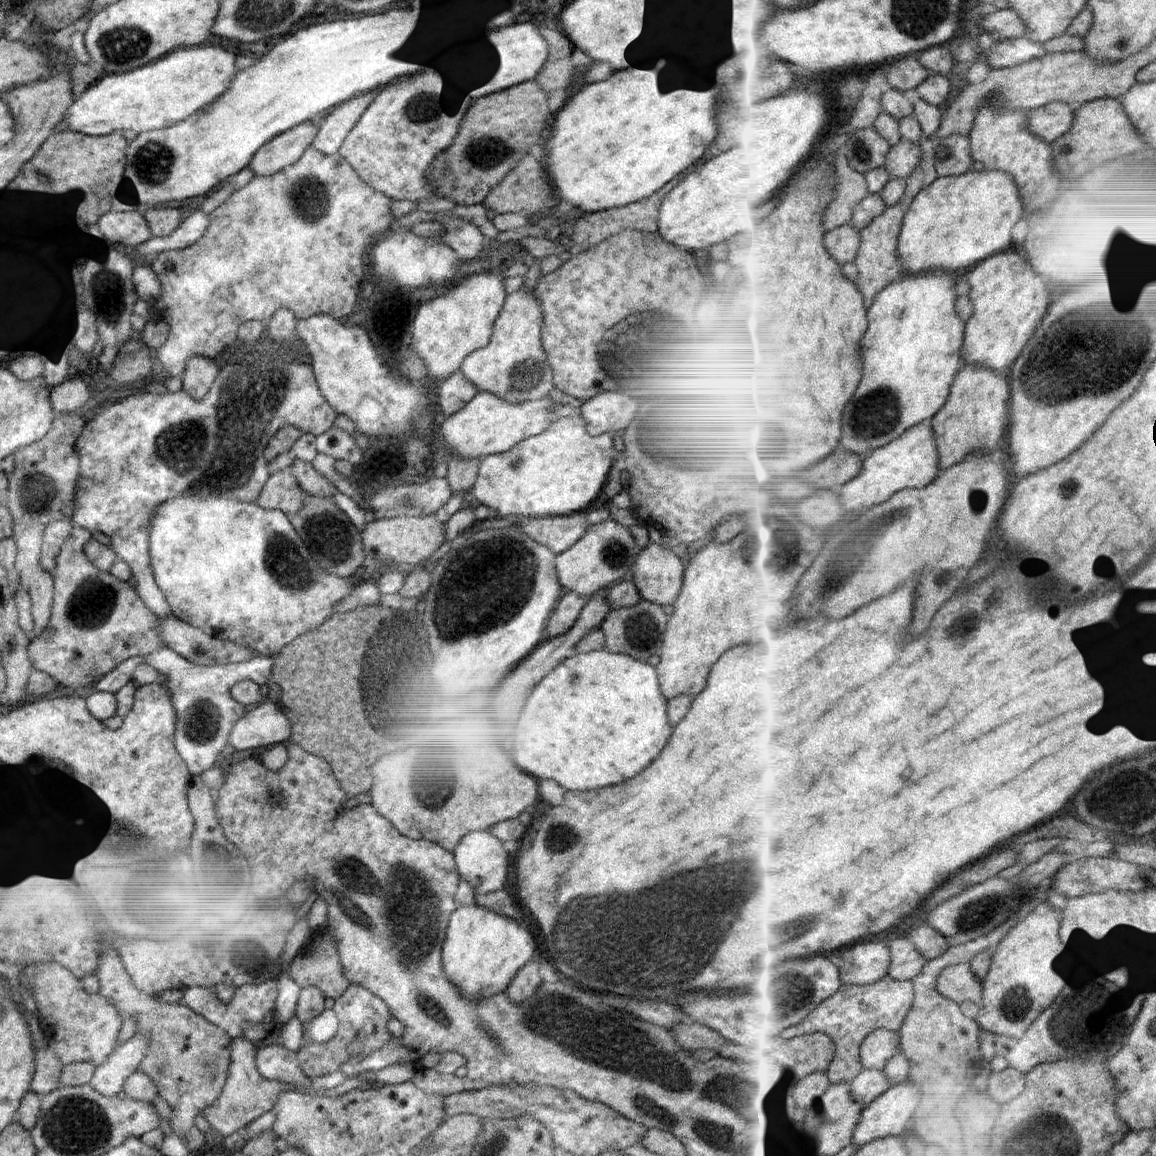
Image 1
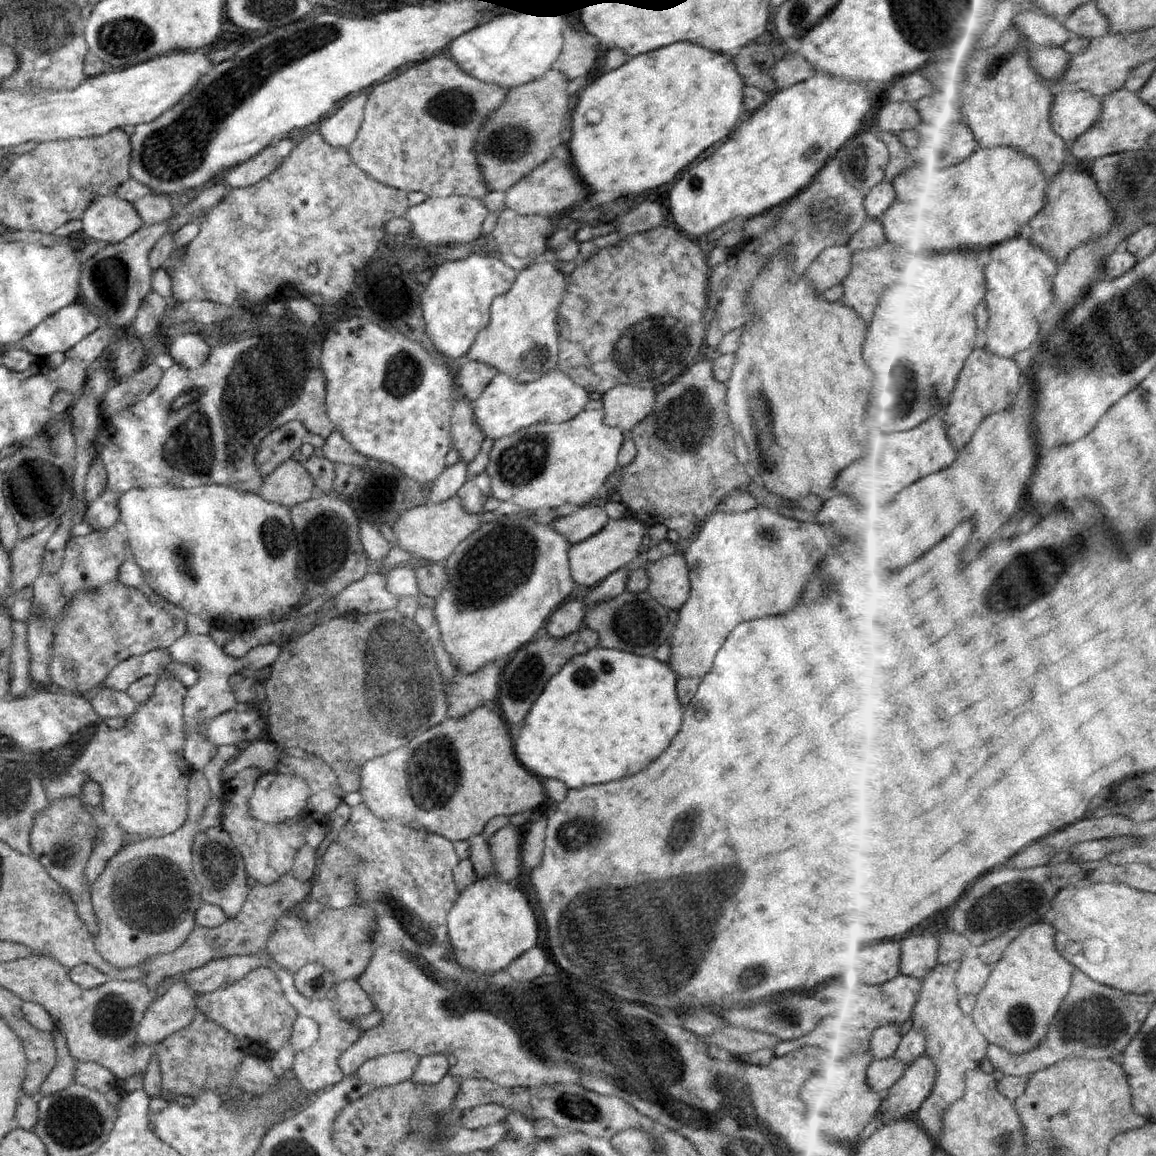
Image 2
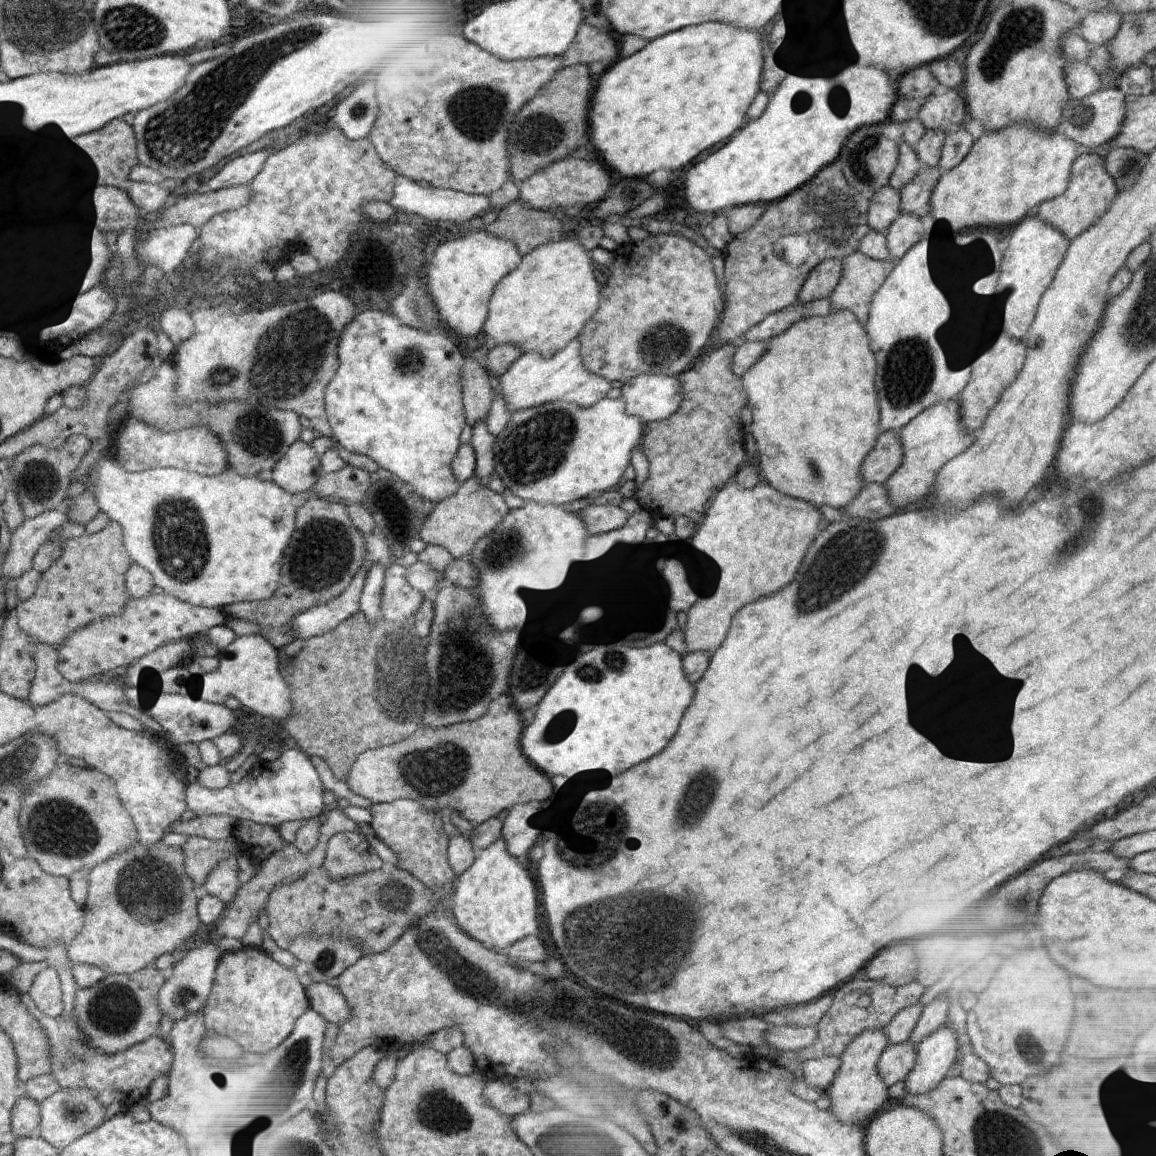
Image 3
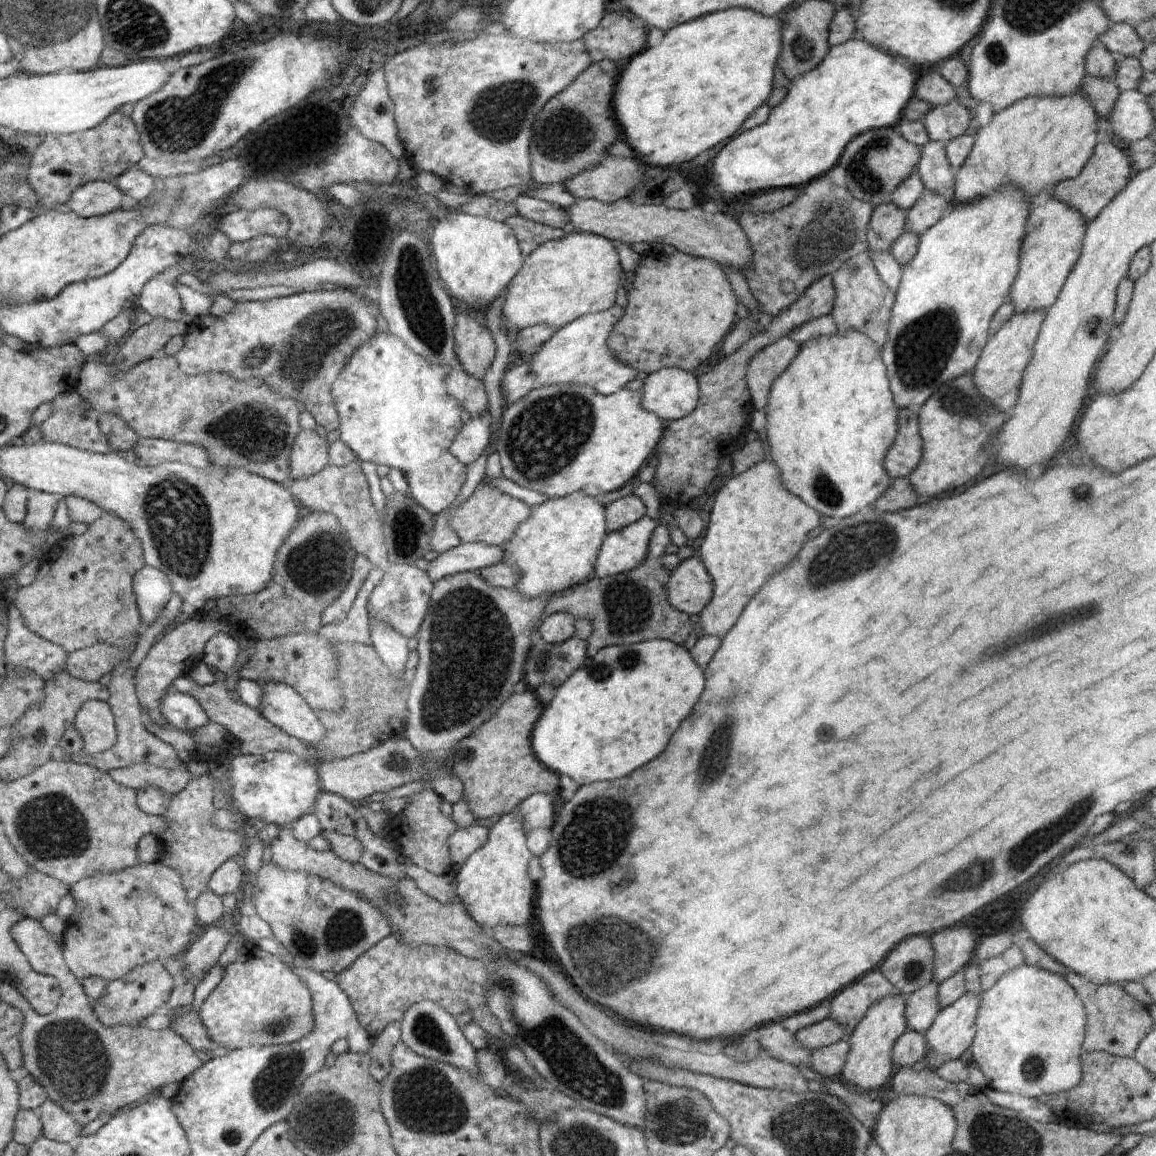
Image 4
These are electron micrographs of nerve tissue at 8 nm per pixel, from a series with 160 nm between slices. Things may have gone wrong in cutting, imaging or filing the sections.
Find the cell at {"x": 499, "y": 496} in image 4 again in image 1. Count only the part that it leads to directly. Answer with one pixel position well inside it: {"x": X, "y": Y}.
{"x": 413, "y": 542}

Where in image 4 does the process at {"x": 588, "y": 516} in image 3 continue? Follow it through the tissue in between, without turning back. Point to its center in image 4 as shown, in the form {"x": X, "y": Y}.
{"x": 618, "y": 515}

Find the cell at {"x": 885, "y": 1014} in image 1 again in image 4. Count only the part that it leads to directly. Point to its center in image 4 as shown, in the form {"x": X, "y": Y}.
{"x": 849, "y": 1006}

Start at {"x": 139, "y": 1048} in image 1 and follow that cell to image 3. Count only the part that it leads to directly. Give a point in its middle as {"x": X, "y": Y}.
{"x": 190, "y": 981}

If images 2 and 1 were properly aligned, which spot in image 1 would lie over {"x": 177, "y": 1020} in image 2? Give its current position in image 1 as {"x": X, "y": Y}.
{"x": 178, "y": 1023}

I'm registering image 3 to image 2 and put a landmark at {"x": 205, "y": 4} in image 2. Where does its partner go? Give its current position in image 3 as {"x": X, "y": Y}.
{"x": 206, "y": 0}

